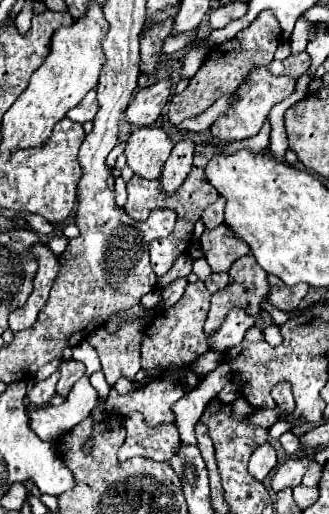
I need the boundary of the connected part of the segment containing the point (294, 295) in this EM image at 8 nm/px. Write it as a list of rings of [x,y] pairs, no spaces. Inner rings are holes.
[[[268,276],[268,284],[270,284],[268,302],[284,312],[294,310],[308,294],[308,284],[296,284],[294,288],[288,288],[286,284],[280,284],[280,280],[276,280],[276,276]]]

